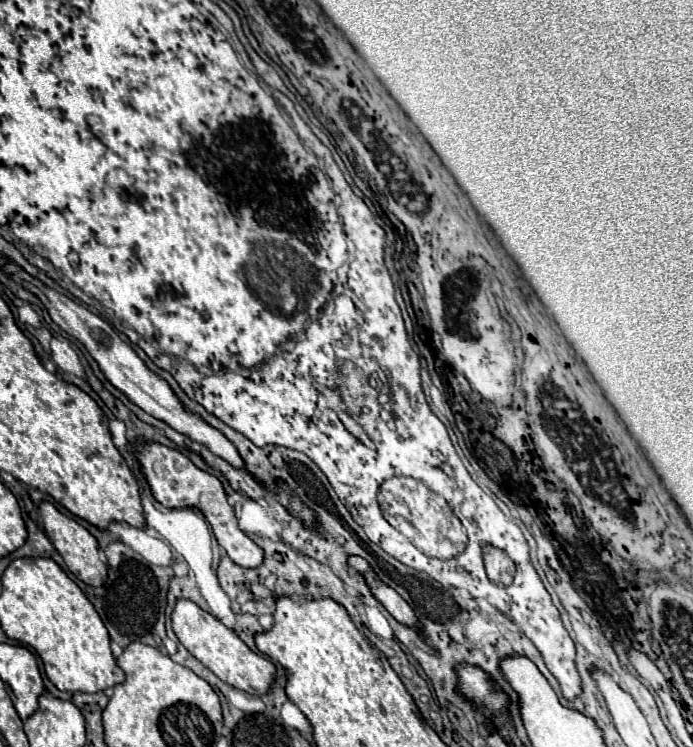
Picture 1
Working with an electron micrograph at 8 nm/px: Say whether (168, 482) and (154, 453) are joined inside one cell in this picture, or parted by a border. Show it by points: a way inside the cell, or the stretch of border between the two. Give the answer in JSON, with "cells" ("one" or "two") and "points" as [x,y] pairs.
{"cells":"one","points":[[157,482],[148,468]]}

